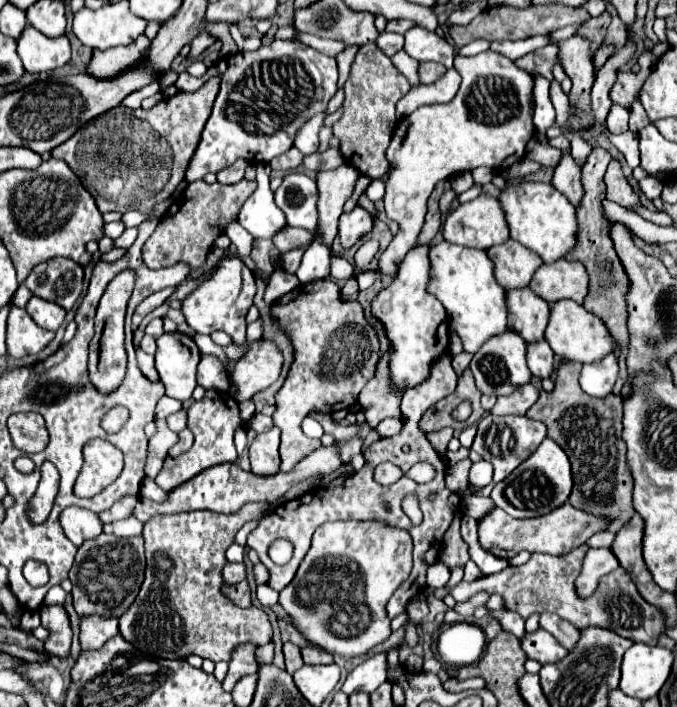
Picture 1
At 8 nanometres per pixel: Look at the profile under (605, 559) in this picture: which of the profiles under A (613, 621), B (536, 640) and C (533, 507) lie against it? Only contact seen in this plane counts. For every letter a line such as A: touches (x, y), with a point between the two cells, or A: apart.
A: touches (598, 579)
B: apart
C: apart

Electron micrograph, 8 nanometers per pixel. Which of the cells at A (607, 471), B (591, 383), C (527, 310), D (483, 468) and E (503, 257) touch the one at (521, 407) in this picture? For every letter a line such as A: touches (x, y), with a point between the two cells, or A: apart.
A: touches (533, 404)
B: apart
C: apart
D: apart
E: apart

